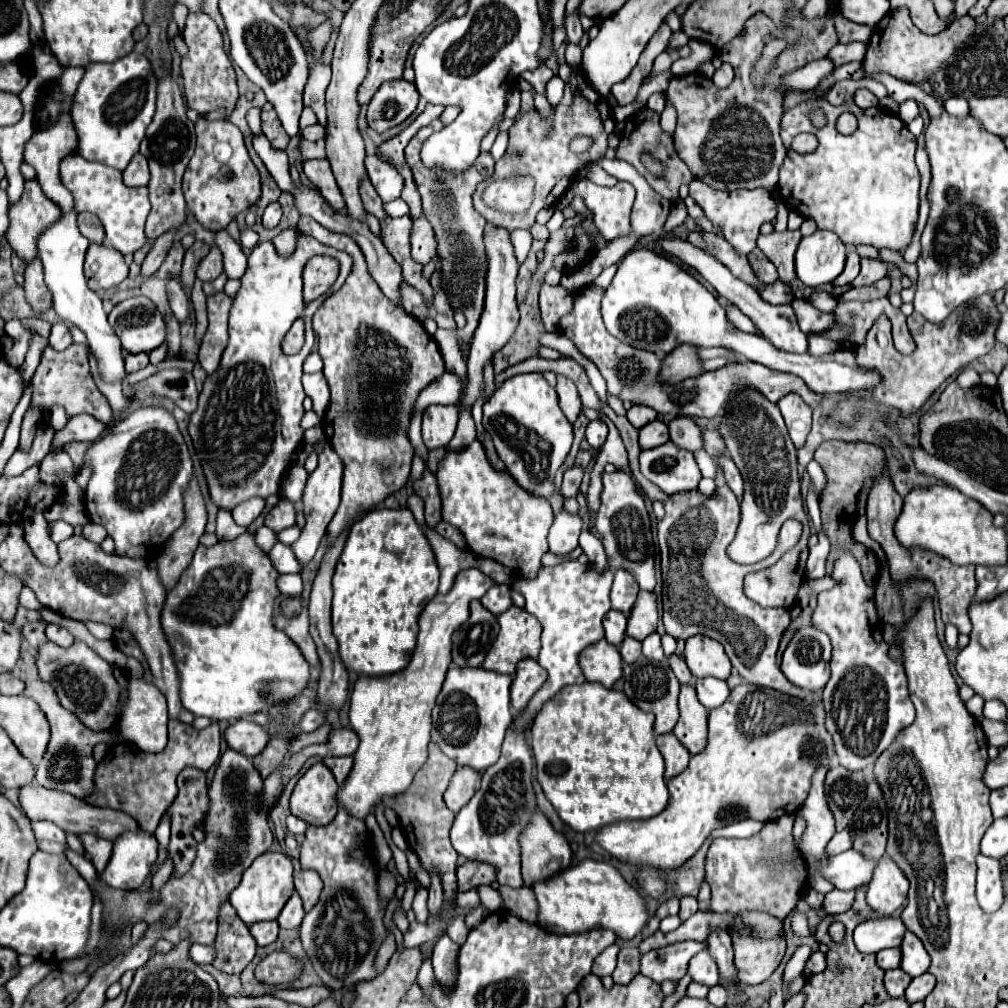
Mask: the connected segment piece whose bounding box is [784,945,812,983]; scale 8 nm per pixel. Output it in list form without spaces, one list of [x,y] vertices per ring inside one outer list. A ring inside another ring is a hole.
[[[802,945],[802,947],[796,949],[796,953],[792,955],[792,959],[786,963],[786,969],[784,969],[784,983],[790,983],[790,981],[794,981],[796,977],[802,975],[804,963],[808,961],[810,953],[812,953],[810,945]]]

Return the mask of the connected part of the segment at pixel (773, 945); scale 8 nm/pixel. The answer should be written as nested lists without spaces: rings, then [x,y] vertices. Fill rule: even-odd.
[[[732,939],[734,943],[734,963],[738,969],[738,981],[742,983],[762,983],[766,981],[776,967],[780,965],[784,951],[786,951],[786,941],[784,939],[774,939],[774,941],[764,941],[764,939]]]

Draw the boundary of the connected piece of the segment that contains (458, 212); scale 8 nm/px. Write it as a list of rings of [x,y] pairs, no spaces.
[[[440,119],[432,121],[432,125],[422,127],[408,143],[406,147],[406,163],[412,169],[414,175],[414,183],[418,187],[420,199],[422,199],[422,211],[424,217],[430,221],[430,225],[434,227],[434,235],[436,235],[436,243],[438,243],[438,259],[442,263],[442,277],[440,277],[440,287],[446,291],[448,301],[452,305],[452,309],[458,309],[464,313],[466,317],[466,325],[463,329],[445,330],[438,328],[434,334],[434,340],[440,347],[441,355],[444,359],[445,369],[454,371],[462,377],[466,377],[466,361],[464,361],[462,343],[470,343],[472,333],[476,329],[476,323],[480,319],[482,313],[482,305],[484,305],[484,291],[486,291],[486,271],[488,271],[488,259],[486,259],[486,251],[484,251],[484,217],[472,207],[472,193],[476,189],[476,185],[480,181],[484,181],[486,177],[490,177],[494,173],[494,159],[490,153],[480,153],[480,157],[476,159],[476,163],[462,171],[462,173],[454,173],[452,177],[446,179],[438,179],[434,175],[432,169],[428,169],[422,159],[420,159],[420,149],[422,143],[436,131],[440,131],[444,127],[444,123]]]

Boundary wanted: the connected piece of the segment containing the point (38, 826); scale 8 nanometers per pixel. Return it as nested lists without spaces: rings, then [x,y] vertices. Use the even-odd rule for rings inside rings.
[[[34,821],[32,823],[32,831],[36,835],[38,841],[58,841],[58,843],[66,843],[66,833],[60,829],[60,827],[54,827],[52,823],[48,821]]]

